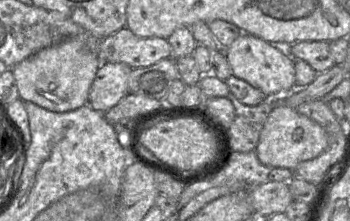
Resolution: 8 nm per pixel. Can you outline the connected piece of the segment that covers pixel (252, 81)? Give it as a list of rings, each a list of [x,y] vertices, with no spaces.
[[[242,33],[224,51],[233,75],[260,90],[267,97],[275,97],[298,89],[295,87],[294,59],[269,42],[249,33]]]

